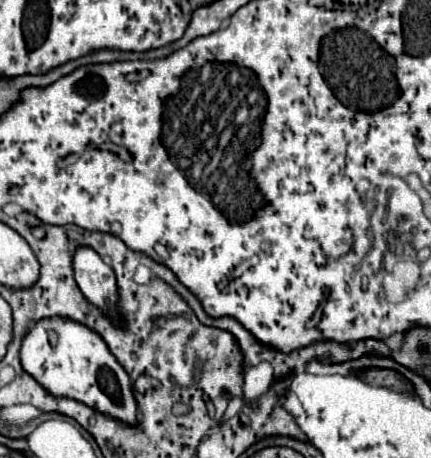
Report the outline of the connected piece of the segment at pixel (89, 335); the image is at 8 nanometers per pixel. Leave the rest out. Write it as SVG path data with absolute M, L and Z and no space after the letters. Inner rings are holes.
M45 318L33 324L21 346L21 364L49 394L57 398L73 398L89 408L121 420L127 426L137 426L137 400L127 372L109 352L107 344L93 330L63 318Z

